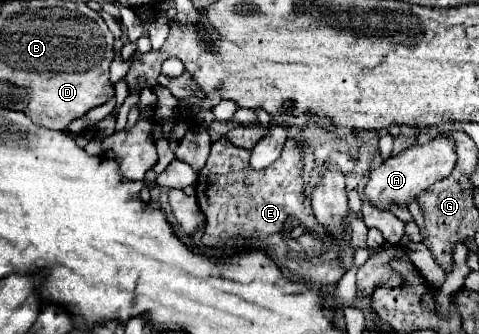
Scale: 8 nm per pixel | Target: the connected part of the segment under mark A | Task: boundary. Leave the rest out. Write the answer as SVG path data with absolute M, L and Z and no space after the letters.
M434 138L428 144L406 148L400 154L390 156L388 160L384 160L378 168L374 168L368 176L364 196L378 210L390 210L392 204L396 204L400 208L406 208L434 180L448 176L452 172L454 164L456 164L454 142L450 142L446 138Z

